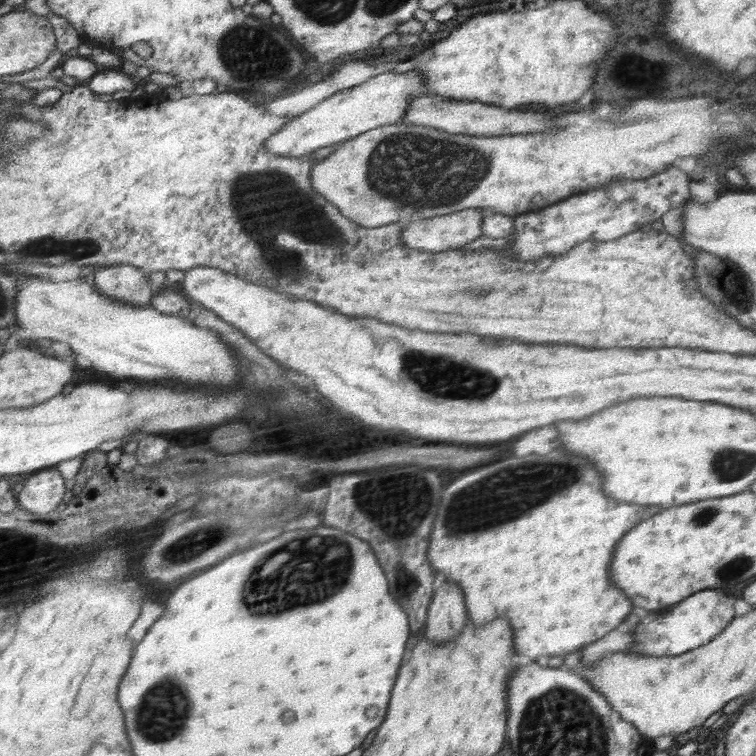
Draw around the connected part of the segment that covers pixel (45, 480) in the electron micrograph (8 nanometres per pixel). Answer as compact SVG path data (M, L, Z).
M57 468L37 472L24 483L18 495L20 506L43 515L60 510L68 492L66 479Z

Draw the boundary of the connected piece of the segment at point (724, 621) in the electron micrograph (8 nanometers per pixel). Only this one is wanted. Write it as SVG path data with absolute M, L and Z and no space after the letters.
M705 589L682 600L668 611L649 613L630 631L632 649L625 653L656 658L678 656L710 643L736 618L734 602L734 596L728 596L721 590Z

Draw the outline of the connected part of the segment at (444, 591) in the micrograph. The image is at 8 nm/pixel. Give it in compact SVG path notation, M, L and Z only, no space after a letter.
M440 581L433 603L430 604L429 623L424 637L434 643L446 643L461 635L465 627L464 589L455 582Z

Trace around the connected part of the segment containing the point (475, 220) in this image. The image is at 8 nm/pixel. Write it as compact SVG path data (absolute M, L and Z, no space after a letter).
M466 209L417 221L404 227L401 236L411 249L442 252L461 249L484 234L485 211Z

